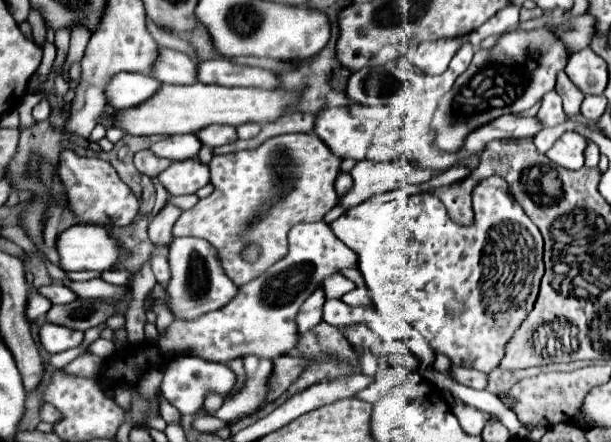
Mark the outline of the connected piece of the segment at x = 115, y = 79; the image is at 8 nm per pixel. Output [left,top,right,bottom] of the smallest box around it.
[105,73,159,109]

